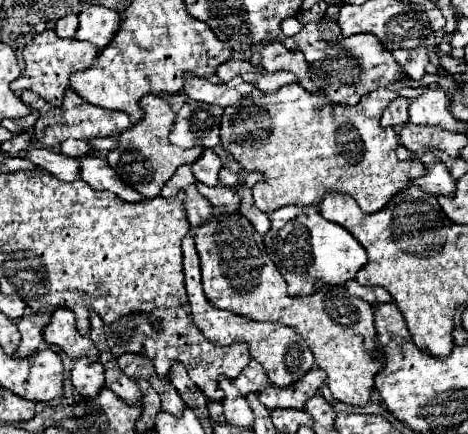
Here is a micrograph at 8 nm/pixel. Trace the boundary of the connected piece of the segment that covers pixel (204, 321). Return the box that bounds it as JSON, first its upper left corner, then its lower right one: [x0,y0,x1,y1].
[183,233,315,387]

